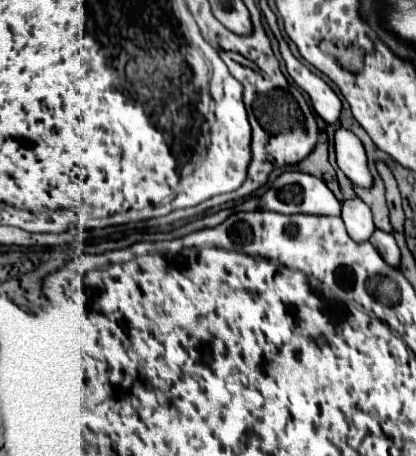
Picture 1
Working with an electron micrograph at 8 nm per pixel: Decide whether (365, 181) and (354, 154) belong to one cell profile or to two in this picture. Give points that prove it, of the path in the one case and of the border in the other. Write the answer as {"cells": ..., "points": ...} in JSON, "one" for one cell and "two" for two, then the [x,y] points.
{"cells":"one","points":[[358,167]]}

